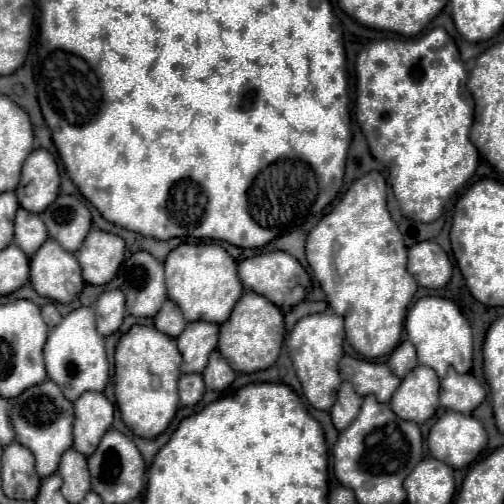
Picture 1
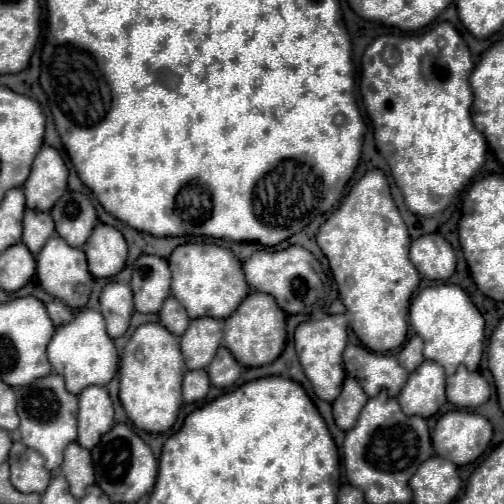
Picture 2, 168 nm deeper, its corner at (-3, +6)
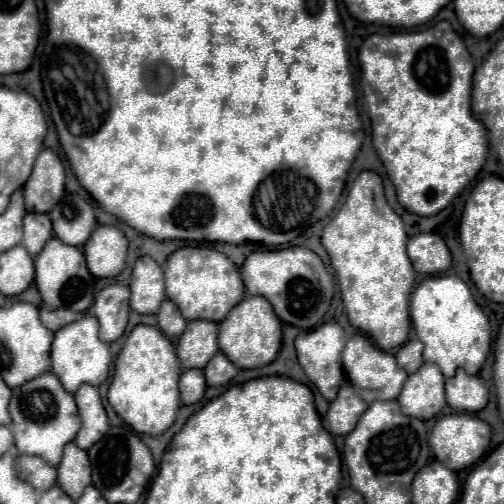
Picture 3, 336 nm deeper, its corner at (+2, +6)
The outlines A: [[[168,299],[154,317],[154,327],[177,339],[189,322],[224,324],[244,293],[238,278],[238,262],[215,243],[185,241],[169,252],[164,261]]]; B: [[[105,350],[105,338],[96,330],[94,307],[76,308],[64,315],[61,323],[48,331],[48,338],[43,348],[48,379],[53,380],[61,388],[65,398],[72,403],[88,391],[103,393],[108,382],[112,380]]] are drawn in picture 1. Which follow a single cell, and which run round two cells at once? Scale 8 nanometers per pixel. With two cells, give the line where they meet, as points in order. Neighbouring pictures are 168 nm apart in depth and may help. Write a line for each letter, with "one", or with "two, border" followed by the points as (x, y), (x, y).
A: two, border (168, 299), (171, 299), (176, 304), (187, 322)
B: one

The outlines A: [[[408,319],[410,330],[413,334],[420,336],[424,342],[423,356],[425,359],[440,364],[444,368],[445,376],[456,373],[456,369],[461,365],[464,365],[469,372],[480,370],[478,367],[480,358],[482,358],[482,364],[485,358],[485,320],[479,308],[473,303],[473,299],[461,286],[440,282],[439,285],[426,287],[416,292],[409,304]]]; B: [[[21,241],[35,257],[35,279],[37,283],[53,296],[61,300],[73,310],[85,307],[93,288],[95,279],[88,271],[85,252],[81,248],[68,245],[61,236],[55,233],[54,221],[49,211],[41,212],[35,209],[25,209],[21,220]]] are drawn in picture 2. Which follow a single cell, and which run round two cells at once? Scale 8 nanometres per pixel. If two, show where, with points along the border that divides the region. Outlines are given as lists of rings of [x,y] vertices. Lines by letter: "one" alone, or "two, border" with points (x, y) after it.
A: one
B: two, border (55, 234), (43, 244), (35, 256)

